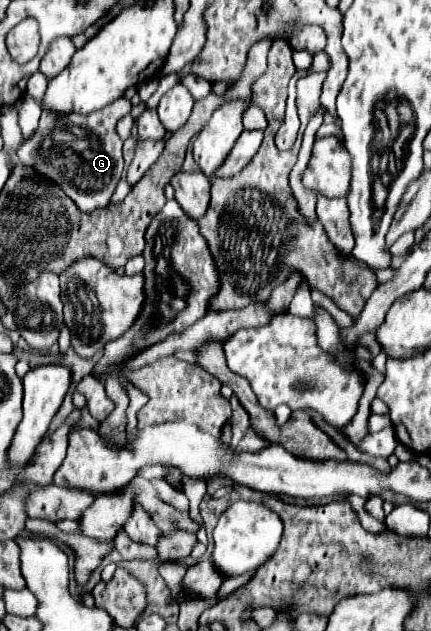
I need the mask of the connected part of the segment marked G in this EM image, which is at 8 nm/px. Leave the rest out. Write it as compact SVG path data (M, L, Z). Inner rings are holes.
M124 97L86 117L78 113L54 115L54 111L44 111L38 129L18 149L18 159L22 165L38 169L38 173L56 181L60 187L68 187L66 193L80 211L90 213L102 209L110 203L124 170L123 141L116 133L116 123L128 113L130 101Z

